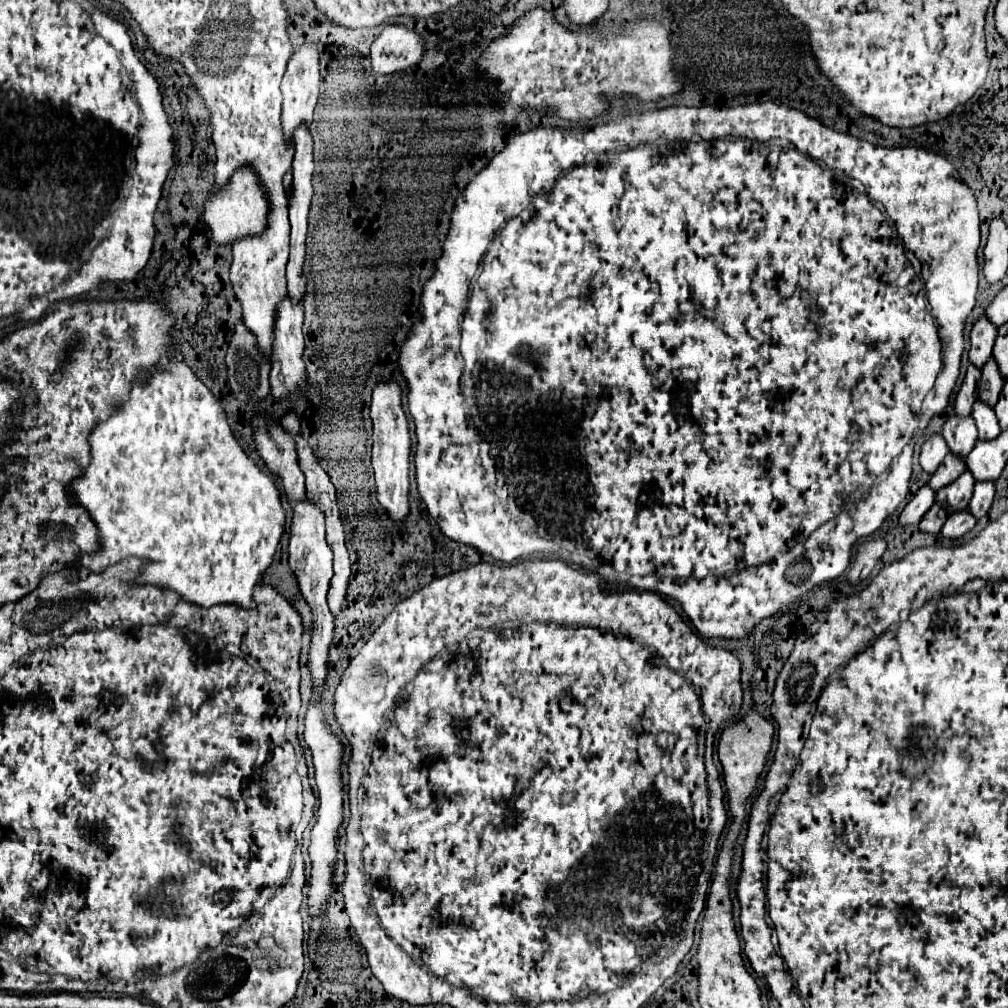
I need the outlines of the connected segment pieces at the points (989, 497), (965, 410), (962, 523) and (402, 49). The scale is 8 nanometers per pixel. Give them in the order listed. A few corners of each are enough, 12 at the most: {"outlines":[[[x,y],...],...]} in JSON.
{"outlines":[[[978,481],[970,513],[986,517],[994,501],[994,483]],[[968,367],[956,395],[954,411],[960,417],[972,413],[978,401],[980,369]],[[968,511],[948,515],[942,535],[960,539],[976,525]],[[386,25],[370,47],[372,69],[390,75],[418,65],[426,39]]]}

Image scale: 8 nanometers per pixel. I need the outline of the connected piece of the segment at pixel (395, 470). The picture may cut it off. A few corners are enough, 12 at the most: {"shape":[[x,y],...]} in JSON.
{"shape":[[390,379],[372,393],[376,499],[402,523],[408,501],[408,421]]}

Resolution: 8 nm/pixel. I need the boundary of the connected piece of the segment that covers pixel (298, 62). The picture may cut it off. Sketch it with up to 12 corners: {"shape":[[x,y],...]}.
{"shape":[[320,47],[292,53],[282,87],[282,127],[292,137],[312,123],[320,85]]}

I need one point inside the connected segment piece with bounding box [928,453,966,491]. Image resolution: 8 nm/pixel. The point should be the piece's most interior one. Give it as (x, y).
(951, 467)

